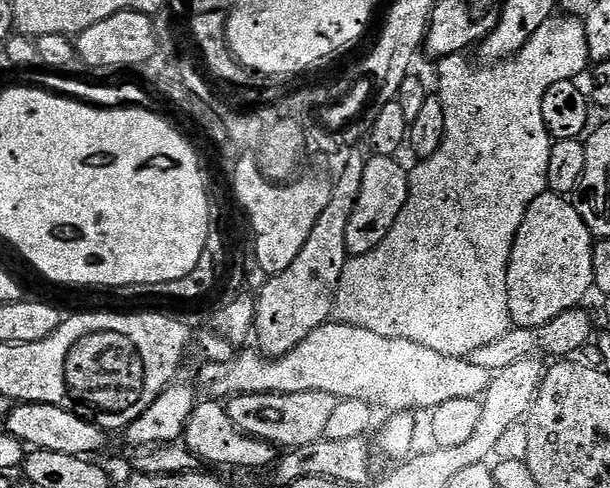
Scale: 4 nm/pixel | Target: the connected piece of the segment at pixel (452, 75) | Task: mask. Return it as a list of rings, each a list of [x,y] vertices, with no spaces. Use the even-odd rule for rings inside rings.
[[[573,16],[565,17],[551,20],[540,27],[521,53],[505,60],[498,60],[493,64],[482,64],[486,66],[477,66],[476,63],[466,59],[465,53],[460,53],[449,54],[447,58],[437,63],[439,90],[437,93],[441,97],[442,107],[446,110],[446,138],[442,142],[442,147],[431,158],[419,161],[417,163],[419,166],[415,170],[413,168],[409,175],[410,198],[398,222],[387,233],[385,240],[366,255],[351,257],[347,261],[344,272],[340,276],[336,303],[337,321],[345,322],[347,326],[368,328],[368,332],[376,332],[380,336],[412,340],[416,344],[424,344],[424,348],[432,348],[436,352],[453,358],[465,358],[472,352],[476,352],[478,348],[484,348],[485,345],[492,344],[494,340],[500,340],[500,336],[504,336],[512,329],[510,257],[514,251],[514,242],[518,239],[518,233],[526,219],[528,208],[542,194],[547,193],[550,186],[550,157],[554,151],[554,142],[544,120],[545,94],[553,86],[561,87],[563,83],[577,79],[577,74],[584,73],[586,65],[591,65],[592,62],[585,21]]]

